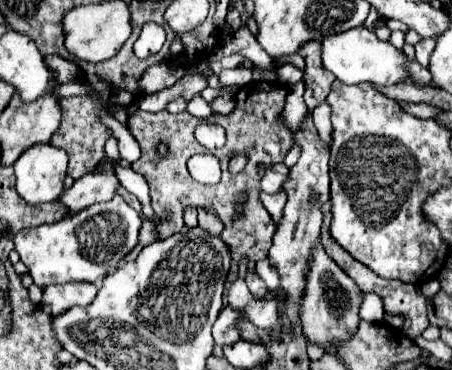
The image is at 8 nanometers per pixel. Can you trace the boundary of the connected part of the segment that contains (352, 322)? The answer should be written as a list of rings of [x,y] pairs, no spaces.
[[[319,242],[311,248],[307,270],[309,272],[305,274],[305,290],[301,296],[303,334],[311,342],[325,348],[333,346],[335,340],[349,340],[359,324],[359,286],[349,276],[345,276],[345,272],[333,258],[327,256]]]

